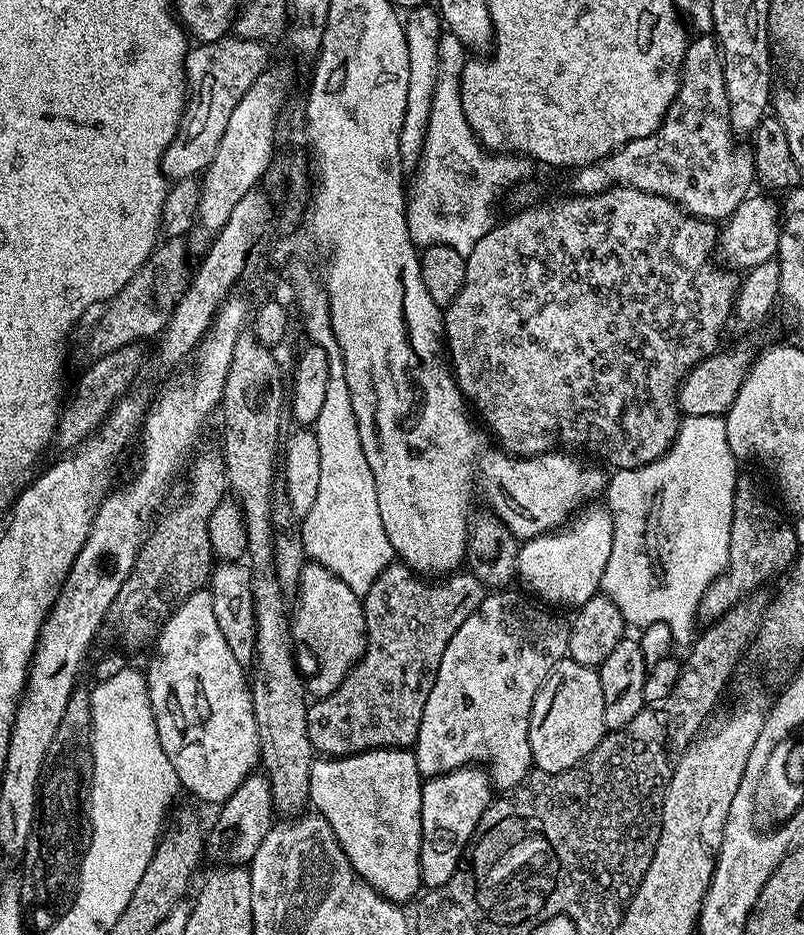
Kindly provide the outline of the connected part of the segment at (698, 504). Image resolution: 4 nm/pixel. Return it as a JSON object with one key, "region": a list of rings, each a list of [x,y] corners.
{"region":[[[684,416],[672,447],[658,460],[641,468],[613,471],[607,477],[606,507],[612,514],[612,545],[600,586],[603,595],[618,606],[625,625],[637,624],[637,629],[643,630],[652,623],[668,623],[677,645],[693,643],[702,598],[728,567],[736,467],[738,461],[726,438],[724,416]]]}

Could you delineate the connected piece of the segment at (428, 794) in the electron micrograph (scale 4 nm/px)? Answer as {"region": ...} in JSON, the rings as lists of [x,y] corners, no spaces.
{"region":[[[480,766],[455,768],[453,772],[429,776],[423,781],[420,882],[425,889],[437,888],[442,886],[442,882],[450,882],[450,874],[454,874],[460,865],[460,857],[493,799],[494,785],[487,771]]]}

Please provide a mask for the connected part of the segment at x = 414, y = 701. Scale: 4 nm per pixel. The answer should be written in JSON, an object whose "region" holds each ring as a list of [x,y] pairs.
{"region":[[[393,562],[374,578],[374,586],[362,598],[366,618],[367,646],[362,658],[346,674],[346,678],[329,696],[313,699],[308,705],[306,730],[313,753],[324,758],[353,756],[368,752],[371,748],[411,749],[418,738],[418,726],[422,722],[422,710],[426,710],[426,698],[434,690],[438,678],[438,666],[442,666],[442,654],[450,638],[478,610],[486,589],[472,572],[457,570],[443,578],[425,578],[405,564]]]}

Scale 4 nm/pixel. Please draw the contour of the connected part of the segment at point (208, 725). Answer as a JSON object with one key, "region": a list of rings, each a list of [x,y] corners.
{"region":[[[207,587],[199,588],[194,594],[190,594],[182,601],[178,607],[170,614],[170,618],[160,627],[160,634],[154,641],[156,657],[149,662],[146,667],[148,677],[148,693],[150,694],[150,706],[154,710],[154,722],[158,730],[158,742],[162,742],[162,750],[166,758],[170,758],[170,766],[174,766],[174,774],[180,779],[180,787],[186,793],[193,792],[200,800],[205,800],[208,804],[219,806],[242,786],[242,782],[247,776],[253,775],[252,768],[261,763],[260,743],[258,742],[258,726],[254,722],[254,702],[252,701],[252,690],[249,677],[246,675],[245,665],[234,658],[234,653],[230,651],[230,646],[226,646],[226,638],[222,638],[222,630],[218,630],[218,622],[214,622],[214,602],[210,598]]]}

